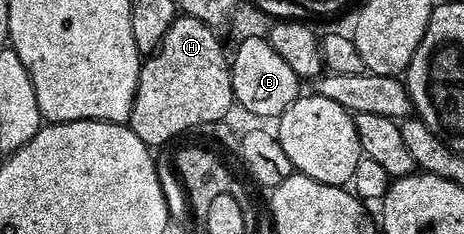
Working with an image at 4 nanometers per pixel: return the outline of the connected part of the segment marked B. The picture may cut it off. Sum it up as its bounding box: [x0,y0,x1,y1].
[229,37,301,117]

